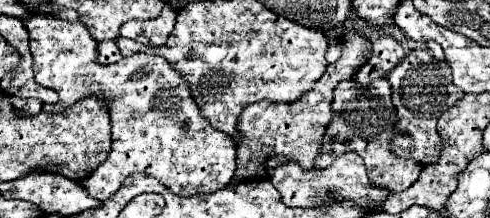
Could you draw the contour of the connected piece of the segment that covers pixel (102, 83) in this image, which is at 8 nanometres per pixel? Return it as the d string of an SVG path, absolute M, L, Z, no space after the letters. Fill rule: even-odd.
M31 16L25 28L29 32L35 80L59 94L59 104L43 106L45 112L59 112L89 94L103 96L109 106L113 124L111 152L107 160L81 182L95 200L103 202L113 196L121 182L133 172L153 174L177 196L213 194L229 184L237 166L233 140L201 118L201 110L197 110L189 86L185 86L185 78L161 56L139 52L113 66L101 66L95 62L97 41L81 22Z

